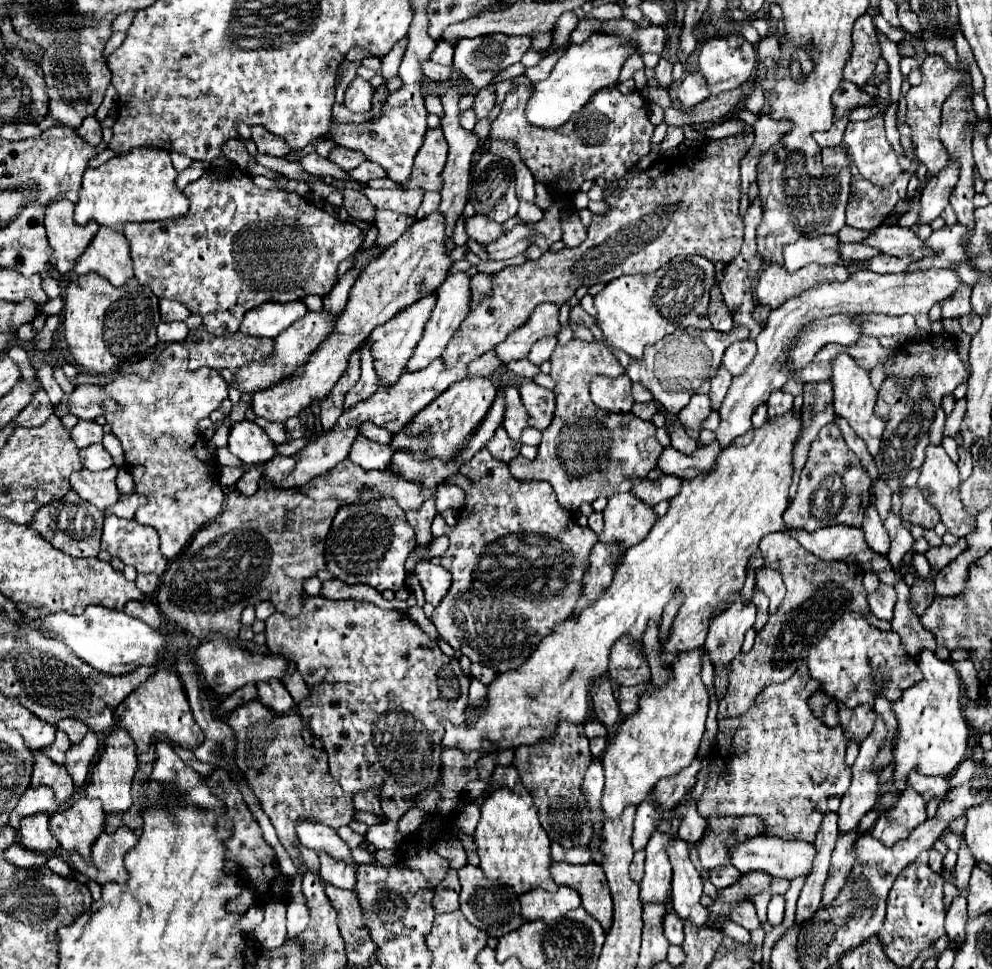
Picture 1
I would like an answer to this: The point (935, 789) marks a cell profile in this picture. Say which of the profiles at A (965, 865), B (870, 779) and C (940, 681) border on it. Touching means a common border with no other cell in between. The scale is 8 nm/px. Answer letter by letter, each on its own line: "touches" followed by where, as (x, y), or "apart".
A: apart
B: apart
C: touches (924, 775)

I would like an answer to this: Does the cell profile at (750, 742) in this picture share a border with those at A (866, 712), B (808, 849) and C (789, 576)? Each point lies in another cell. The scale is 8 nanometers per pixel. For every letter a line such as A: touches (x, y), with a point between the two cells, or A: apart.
A: touches (843, 733)
B: touches (790, 839)
C: touches (756, 696)

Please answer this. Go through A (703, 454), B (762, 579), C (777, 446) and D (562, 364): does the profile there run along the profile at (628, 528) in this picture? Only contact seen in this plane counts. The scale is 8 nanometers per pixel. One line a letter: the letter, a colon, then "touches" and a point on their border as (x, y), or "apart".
A: apart
B: apart
C: touches (642, 540)
D: touches (618, 494)

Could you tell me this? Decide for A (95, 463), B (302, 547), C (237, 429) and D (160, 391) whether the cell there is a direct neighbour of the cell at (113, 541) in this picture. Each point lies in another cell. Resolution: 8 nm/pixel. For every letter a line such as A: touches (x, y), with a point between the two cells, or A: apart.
A: apart
B: touches (165, 569)
C: apart
D: touches (158, 537)

